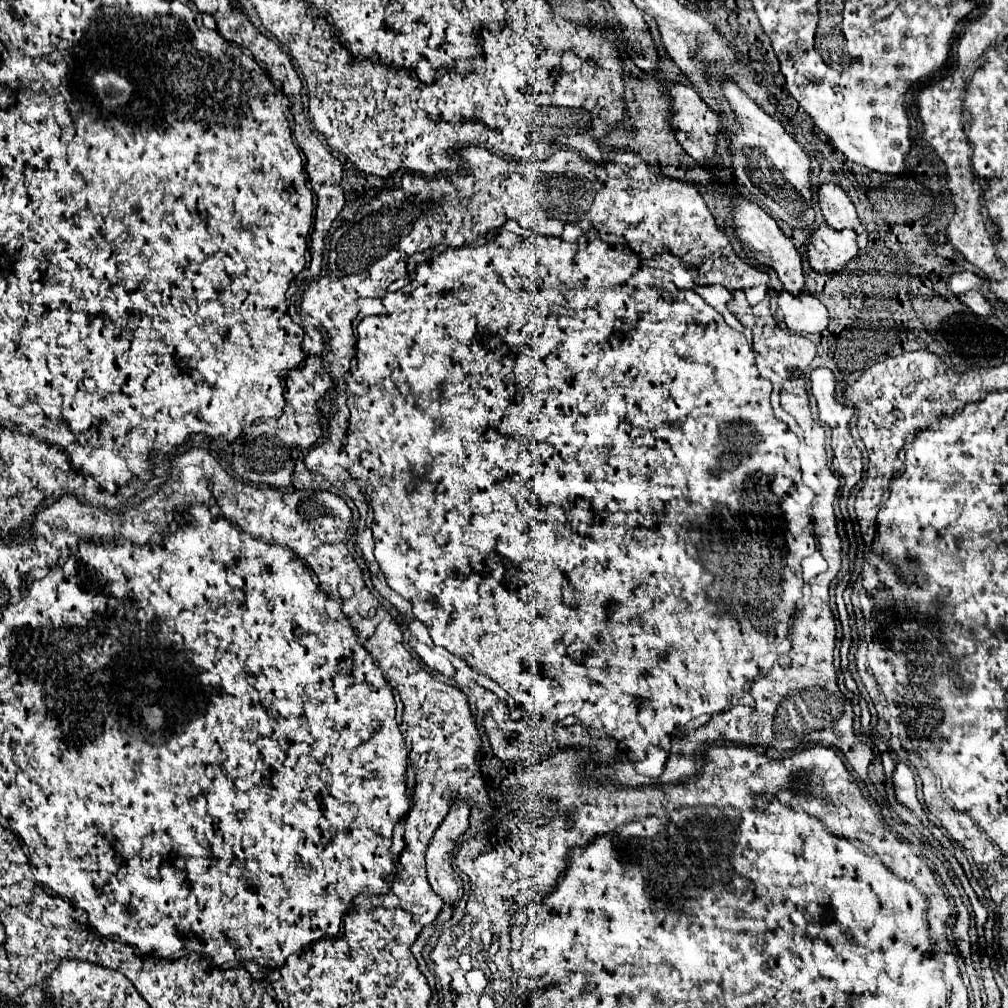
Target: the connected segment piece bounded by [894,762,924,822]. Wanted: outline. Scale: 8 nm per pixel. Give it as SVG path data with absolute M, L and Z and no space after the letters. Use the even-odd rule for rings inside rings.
M896 764L894 770L894 788L896 788L896 798L908 806L910 810L914 810L914 814L924 822L924 808L916 798L916 780L914 780L914 772L910 766L906 764Z

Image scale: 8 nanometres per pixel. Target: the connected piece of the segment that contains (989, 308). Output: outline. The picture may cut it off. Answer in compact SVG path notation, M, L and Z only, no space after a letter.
M966 292L960 296L960 300L980 316L994 316L994 306L980 292Z

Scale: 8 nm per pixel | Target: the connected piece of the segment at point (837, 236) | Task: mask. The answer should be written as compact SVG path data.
M820 226L810 236L808 244L812 270L818 274L840 274L846 264L860 252L856 238L856 232L850 228L834 230L830 226Z

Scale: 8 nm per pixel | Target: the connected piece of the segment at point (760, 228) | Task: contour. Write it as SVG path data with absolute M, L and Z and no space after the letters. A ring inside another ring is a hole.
M738 196L738 202L734 206L734 218L736 218L736 228L738 228L738 238L744 244L744 252L746 256L754 258L756 262L770 266L776 270L780 282L784 284L784 288L794 294L800 296L806 288L806 276L802 270L802 258L800 252L796 250L796 246L792 244L792 240L788 236L784 236L784 232L780 230L780 226L776 224L774 218L770 218L762 208L758 208L756 204L744 200Z

